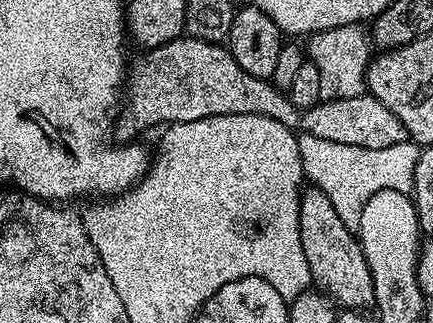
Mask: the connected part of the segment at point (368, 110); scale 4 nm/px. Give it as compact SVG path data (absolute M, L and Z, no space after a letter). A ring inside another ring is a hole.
M180 37L163 43L160 47L152 47L146 52L144 59L134 60L133 66L130 68L129 74L125 79L125 98L121 103L121 110L115 121L114 134L123 141L135 141L140 138L142 131L147 131L150 127L162 128L164 125L172 123L184 123L185 121L201 121L201 117L221 117L222 115L236 115L237 113L253 113L254 115L264 115L265 117L273 117L273 121L281 121L281 125L292 129L298 128L302 134L312 135L313 137L325 137L327 141L337 141L343 145L357 145L365 149L389 149L389 145L401 145L408 142L407 130L405 125L401 125L397 113L391 112L386 105L381 105L381 101L377 101L377 97L373 97L369 93L364 93L357 97L347 97L345 100L329 100L327 102L320 101L314 107L306 108L301 114L300 108L293 105L293 101L286 92L279 91L271 83L270 79L262 79L261 77L253 77L253 73L245 73L245 69L241 69L241 65L237 65L237 61L231 56L230 50L226 46L218 43L210 43L209 41L201 41L200 39L192 39L190 37Z

